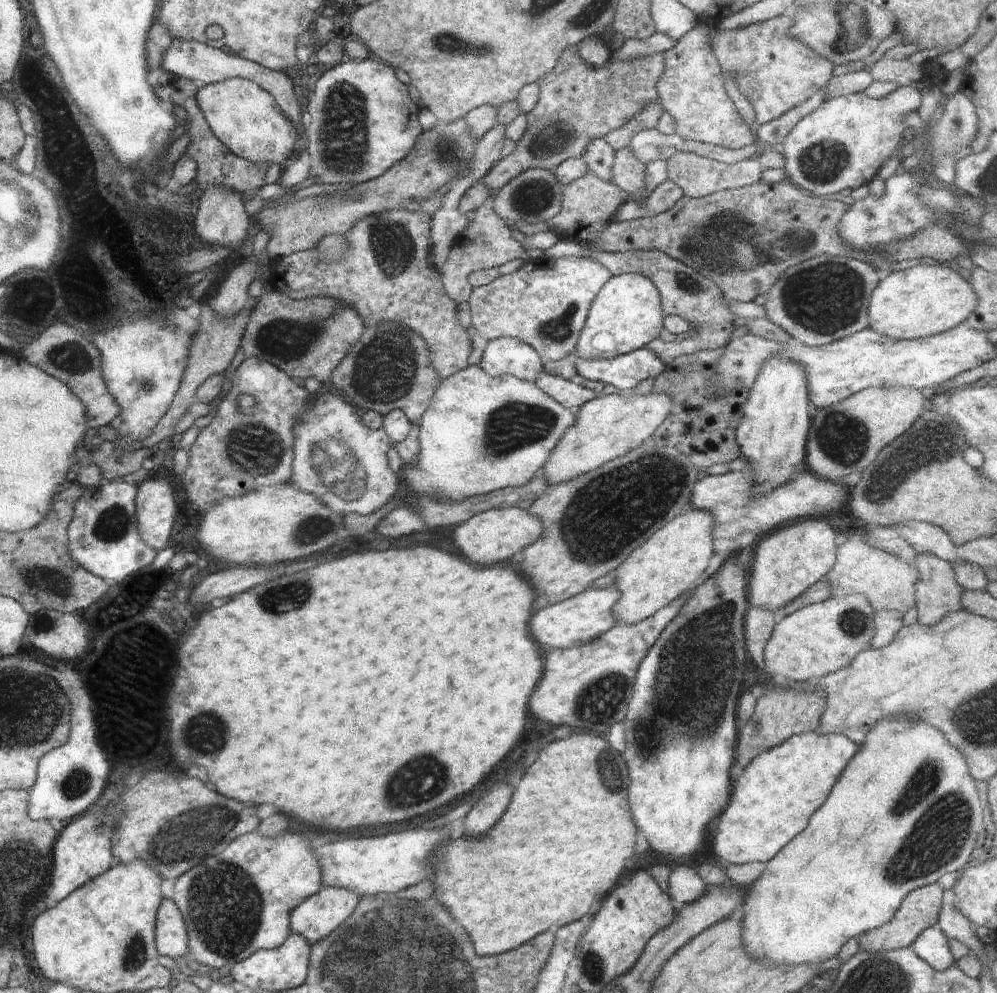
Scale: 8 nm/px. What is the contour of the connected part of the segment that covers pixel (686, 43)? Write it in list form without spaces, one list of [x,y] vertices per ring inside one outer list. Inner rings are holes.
[[[699,20],[686,36],[675,42],[673,48],[664,52],[664,72],[656,82],[656,92],[663,111],[674,118],[675,135],[680,139],[738,150],[756,142],[754,129],[746,126],[724,89],[725,77],[710,46],[712,32],[711,24]]]

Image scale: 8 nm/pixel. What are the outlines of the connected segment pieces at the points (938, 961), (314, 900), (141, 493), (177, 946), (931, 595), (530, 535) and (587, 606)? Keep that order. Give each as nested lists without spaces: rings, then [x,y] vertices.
[[[937,926],[924,930],[912,942],[911,948],[916,956],[922,958],[926,964],[930,964],[938,972],[956,964],[952,957],[949,940]]]
[[[324,887],[293,910],[289,927],[302,935],[309,946],[328,937],[352,912],[359,897],[356,893],[336,887]]]
[[[149,476],[138,484],[137,522],[142,539],[156,550],[166,546],[176,516],[172,482],[164,476]]]
[[[164,898],[157,912],[156,945],[162,956],[176,960],[189,951],[189,933],[185,917],[174,899]]]
[[[918,554],[915,566],[918,568],[918,580],[914,584],[914,588],[916,588],[916,607],[919,613],[917,623],[923,626],[934,626],[936,622],[942,622],[942,618],[946,618],[946,614],[964,610],[962,594],[964,594],[965,590],[958,585],[951,564],[940,560],[934,554]]]
[[[520,507],[493,509],[472,516],[470,520],[458,525],[454,540],[463,556],[480,566],[494,566],[502,560],[517,558],[528,545],[542,536],[542,520],[529,510]]]
[[[590,586],[582,593],[557,604],[538,606],[530,620],[530,632],[542,650],[583,646],[615,626],[618,618],[614,616],[614,604],[618,600],[620,592],[617,589],[598,589]]]

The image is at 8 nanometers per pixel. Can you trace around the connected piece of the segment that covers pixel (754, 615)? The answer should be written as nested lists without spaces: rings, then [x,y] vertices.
[[[751,606],[744,616],[744,634],[746,651],[756,666],[765,670],[763,651],[770,640],[774,624],[778,621],[778,613]]]

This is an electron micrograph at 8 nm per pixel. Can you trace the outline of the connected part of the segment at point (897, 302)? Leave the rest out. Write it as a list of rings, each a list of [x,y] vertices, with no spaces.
[[[919,264],[894,271],[876,284],[868,302],[867,328],[893,340],[927,338],[965,322],[976,304],[978,296],[968,276],[960,274],[954,264]]]

